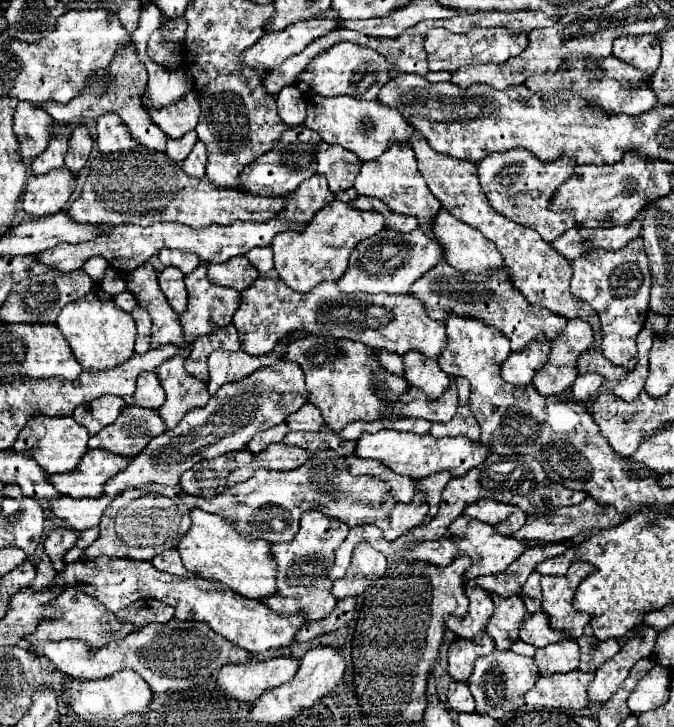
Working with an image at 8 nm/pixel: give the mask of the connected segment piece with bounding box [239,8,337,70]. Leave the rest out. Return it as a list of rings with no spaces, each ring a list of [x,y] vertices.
[[[329,8],[327,14],[321,14],[315,20],[303,20],[287,26],[285,30],[265,34],[251,48],[243,50],[239,54],[239,60],[243,62],[243,66],[249,66],[249,68],[261,66],[271,70],[279,66],[283,60],[287,60],[289,56],[299,54],[315,38],[335,30],[335,22],[333,22],[335,18],[337,18],[335,10]]]

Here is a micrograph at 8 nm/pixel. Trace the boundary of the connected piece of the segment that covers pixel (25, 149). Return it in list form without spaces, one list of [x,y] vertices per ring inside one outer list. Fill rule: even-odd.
[[[21,102],[15,112],[15,134],[21,142],[23,160],[39,156],[53,138],[53,118],[39,106]]]

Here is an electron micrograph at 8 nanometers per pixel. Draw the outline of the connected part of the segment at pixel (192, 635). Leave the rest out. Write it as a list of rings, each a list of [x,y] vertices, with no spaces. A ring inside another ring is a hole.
[[[177,618],[167,624],[149,622],[137,632],[127,634],[123,640],[109,642],[107,646],[89,652],[83,642],[35,642],[29,646],[35,654],[47,656],[61,672],[71,674],[79,680],[99,680],[109,678],[121,670],[133,670],[151,686],[155,694],[173,694],[185,692],[189,688],[201,686],[215,670],[228,664],[251,663],[256,660],[251,653],[241,649],[223,636],[215,634],[211,626],[203,622],[181,622]]]

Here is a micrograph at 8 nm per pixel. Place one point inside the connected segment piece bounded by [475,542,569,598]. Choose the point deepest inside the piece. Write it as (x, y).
(507, 584)

